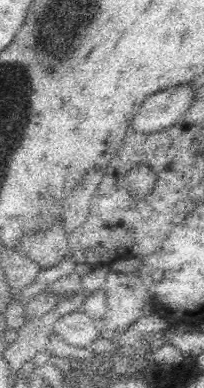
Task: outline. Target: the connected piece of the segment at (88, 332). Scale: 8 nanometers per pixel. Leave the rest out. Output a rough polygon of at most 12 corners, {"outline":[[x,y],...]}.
{"outline":[[84,310],[60,316],[53,332],[64,342],[89,348],[99,323]]}

